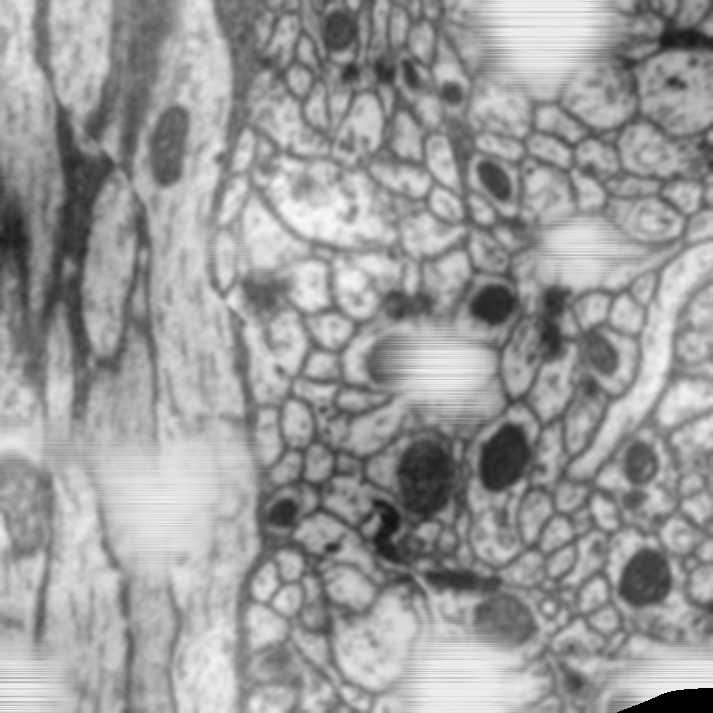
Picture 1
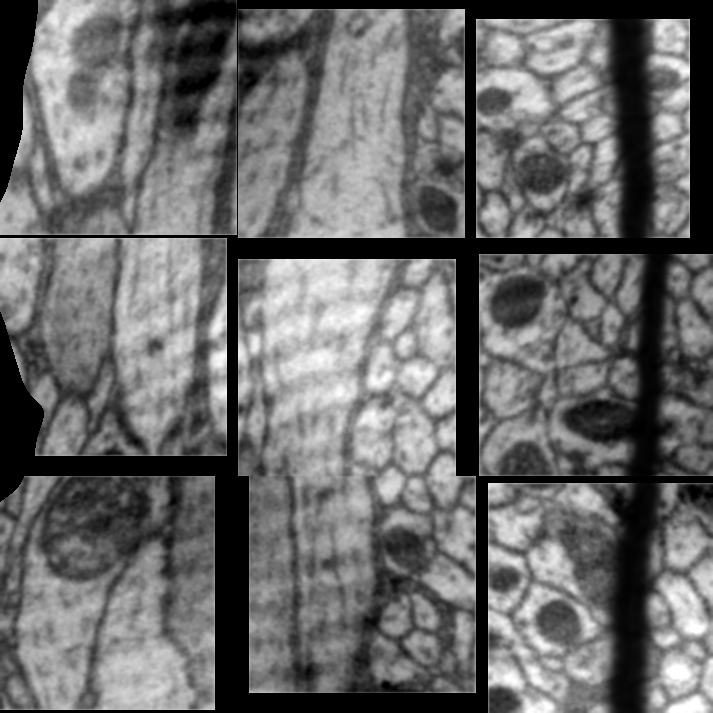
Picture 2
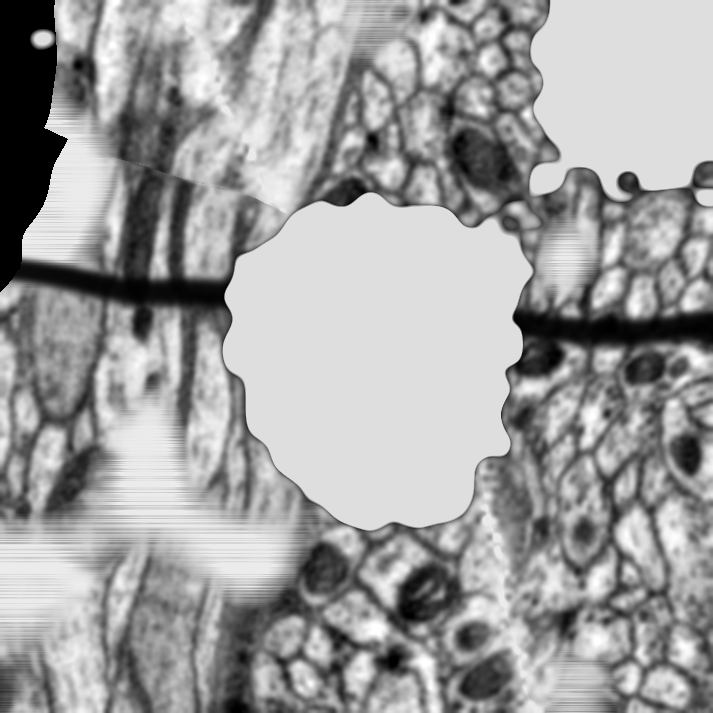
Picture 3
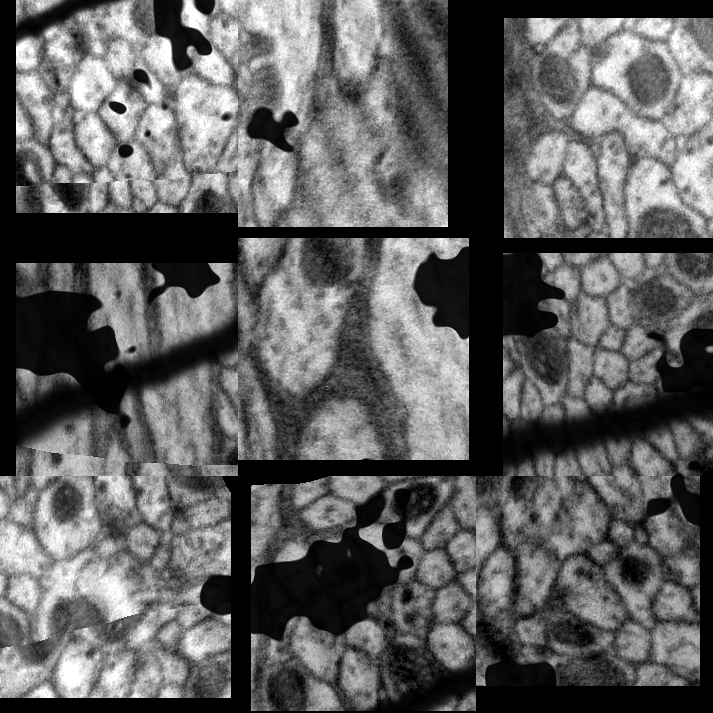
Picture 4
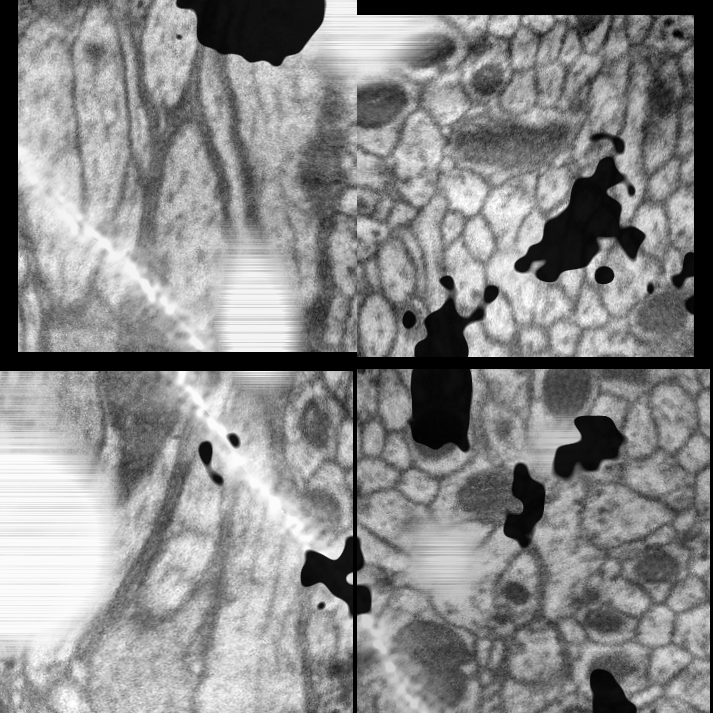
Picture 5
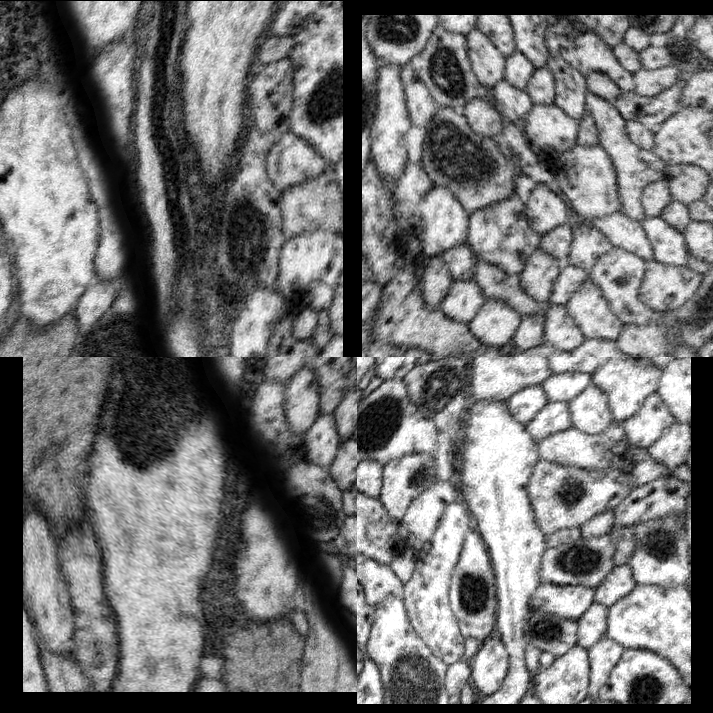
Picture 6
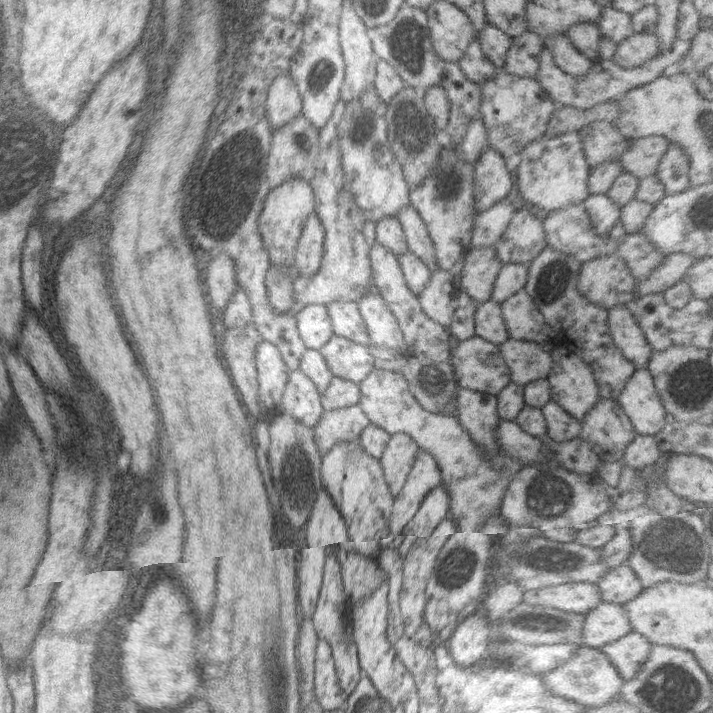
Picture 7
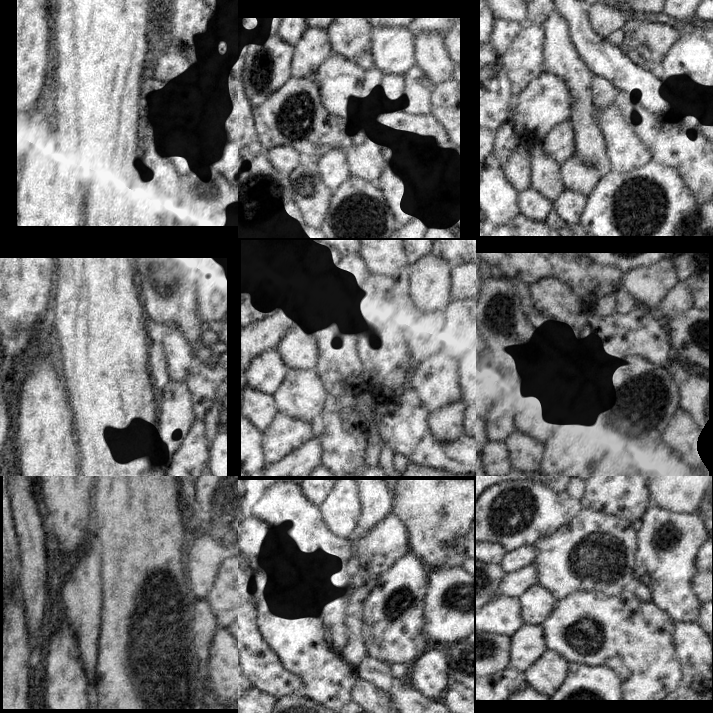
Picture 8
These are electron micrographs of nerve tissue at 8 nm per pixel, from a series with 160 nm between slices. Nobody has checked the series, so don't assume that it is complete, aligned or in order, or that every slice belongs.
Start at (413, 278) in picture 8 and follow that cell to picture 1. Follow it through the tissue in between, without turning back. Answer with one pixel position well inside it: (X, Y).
(408, 137)

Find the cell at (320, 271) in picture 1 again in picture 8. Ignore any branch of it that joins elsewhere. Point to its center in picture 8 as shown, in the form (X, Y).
(267, 372)

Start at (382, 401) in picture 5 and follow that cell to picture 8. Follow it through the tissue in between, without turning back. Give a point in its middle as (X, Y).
(301, 395)

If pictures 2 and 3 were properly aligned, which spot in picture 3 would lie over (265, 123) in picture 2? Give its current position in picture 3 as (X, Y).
(205, 144)

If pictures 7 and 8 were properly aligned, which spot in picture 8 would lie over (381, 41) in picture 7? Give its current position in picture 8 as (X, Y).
(267, 123)

